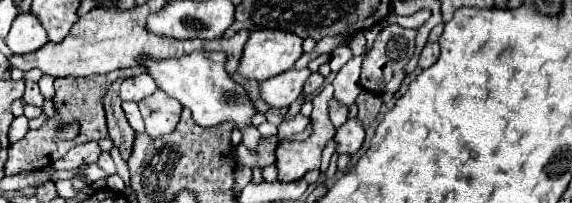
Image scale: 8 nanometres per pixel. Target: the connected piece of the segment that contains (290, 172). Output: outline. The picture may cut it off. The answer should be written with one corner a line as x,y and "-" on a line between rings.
327,84
313,102
313,132
303,142
281,142
275,148
275,166
279,182
297,182
309,170
317,170
321,164
321,154
327,142
335,136
335,126
329,120
327,104
333,98
333,86

